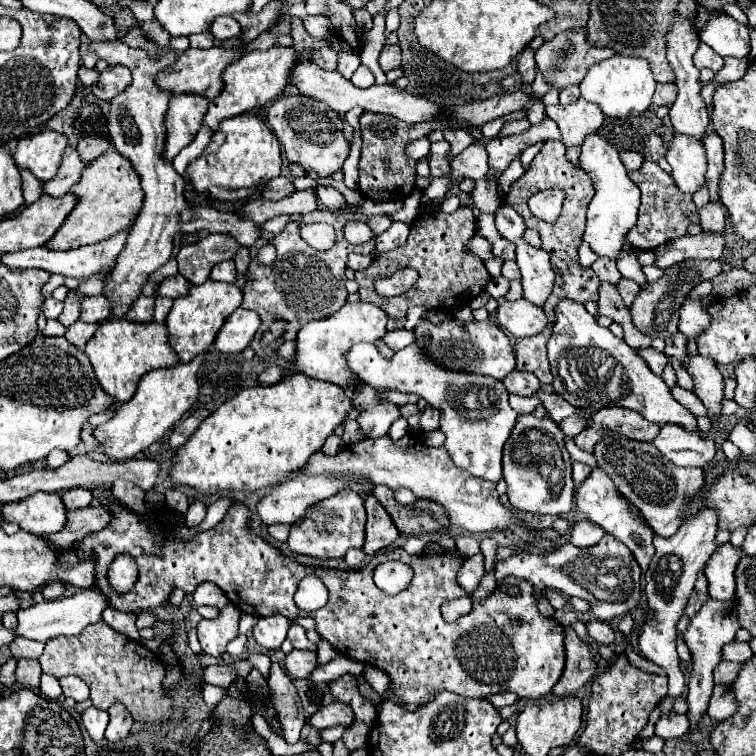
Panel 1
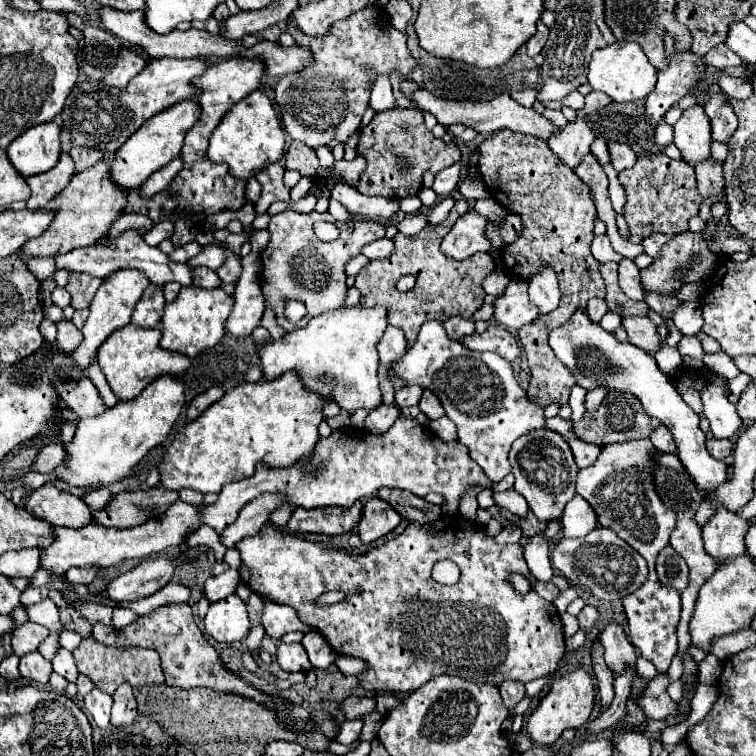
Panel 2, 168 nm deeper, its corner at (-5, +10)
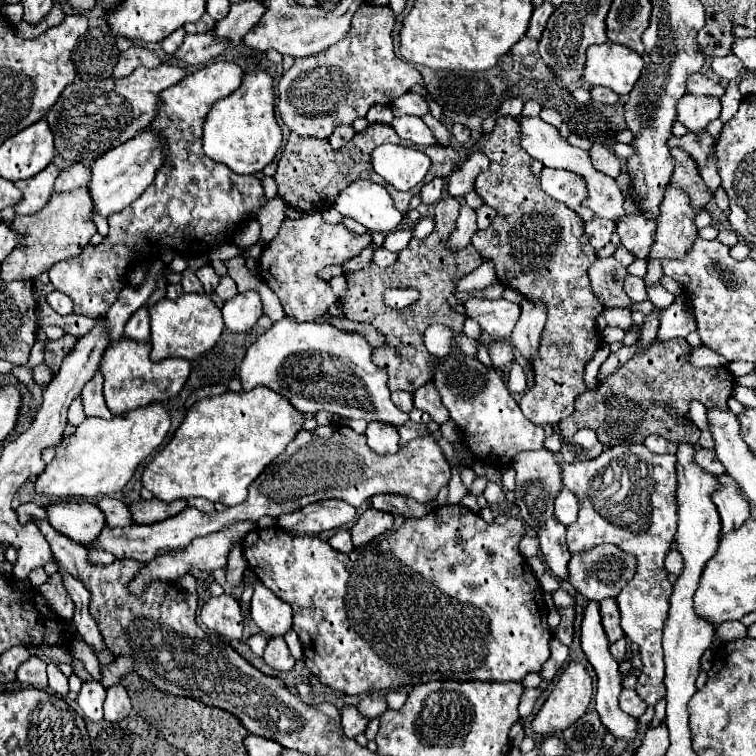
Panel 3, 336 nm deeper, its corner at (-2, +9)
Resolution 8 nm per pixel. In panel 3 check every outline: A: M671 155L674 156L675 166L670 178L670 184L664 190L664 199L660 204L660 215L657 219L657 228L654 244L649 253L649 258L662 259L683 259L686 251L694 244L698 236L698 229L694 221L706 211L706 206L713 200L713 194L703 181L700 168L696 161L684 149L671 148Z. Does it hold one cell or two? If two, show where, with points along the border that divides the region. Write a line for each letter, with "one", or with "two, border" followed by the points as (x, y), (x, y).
A: two, border (670, 184), (672, 183), (684, 191), (698, 214)

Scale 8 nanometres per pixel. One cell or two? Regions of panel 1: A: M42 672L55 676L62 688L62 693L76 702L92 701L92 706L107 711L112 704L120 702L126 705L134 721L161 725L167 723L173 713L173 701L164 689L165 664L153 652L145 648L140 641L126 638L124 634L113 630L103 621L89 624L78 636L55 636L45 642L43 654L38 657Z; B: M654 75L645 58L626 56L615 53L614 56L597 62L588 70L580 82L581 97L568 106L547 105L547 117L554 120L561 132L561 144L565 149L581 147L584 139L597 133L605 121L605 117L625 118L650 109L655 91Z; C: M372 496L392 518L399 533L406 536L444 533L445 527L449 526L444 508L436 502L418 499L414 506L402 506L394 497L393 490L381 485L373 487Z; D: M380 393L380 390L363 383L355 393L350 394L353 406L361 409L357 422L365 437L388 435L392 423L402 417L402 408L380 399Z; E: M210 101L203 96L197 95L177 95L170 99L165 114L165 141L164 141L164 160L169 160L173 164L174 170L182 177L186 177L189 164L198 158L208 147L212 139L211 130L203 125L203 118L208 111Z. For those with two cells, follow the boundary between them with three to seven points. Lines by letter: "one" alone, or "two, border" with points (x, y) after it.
A: two, border (58, 679), (70, 674), (79, 677), (88, 686), (90, 697)
B: two, border (581, 98), (595, 103), (605, 116)
C: one
D: one
E: two, border (203, 125), (188, 143), (172, 161)

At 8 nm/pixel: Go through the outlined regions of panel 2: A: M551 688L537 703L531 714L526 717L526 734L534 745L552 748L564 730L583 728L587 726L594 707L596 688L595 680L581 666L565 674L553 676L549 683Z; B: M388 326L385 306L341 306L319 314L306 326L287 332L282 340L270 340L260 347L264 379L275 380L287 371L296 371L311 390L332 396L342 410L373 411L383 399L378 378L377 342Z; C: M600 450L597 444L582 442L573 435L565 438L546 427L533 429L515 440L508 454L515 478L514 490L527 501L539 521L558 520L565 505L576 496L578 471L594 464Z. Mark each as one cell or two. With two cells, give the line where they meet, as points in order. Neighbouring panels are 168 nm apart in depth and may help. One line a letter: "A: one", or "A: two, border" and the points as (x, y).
A: one
B: one
C: two, border (567, 438), (566, 442), (579, 469)

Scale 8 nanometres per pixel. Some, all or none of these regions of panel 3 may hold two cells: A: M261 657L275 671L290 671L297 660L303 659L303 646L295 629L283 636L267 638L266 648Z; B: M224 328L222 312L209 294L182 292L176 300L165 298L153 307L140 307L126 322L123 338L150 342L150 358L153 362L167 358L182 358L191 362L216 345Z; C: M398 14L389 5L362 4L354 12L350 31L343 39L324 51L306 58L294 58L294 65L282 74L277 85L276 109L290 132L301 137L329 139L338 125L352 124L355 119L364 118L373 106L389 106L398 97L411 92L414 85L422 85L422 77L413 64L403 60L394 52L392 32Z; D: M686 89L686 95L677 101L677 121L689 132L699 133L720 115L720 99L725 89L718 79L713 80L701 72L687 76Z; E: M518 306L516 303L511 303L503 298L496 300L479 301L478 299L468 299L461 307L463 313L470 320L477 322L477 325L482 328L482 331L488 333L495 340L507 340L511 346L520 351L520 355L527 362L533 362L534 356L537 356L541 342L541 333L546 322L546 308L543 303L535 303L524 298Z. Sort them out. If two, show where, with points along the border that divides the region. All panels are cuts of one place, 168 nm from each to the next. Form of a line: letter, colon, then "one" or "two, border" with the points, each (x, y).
A: two, border (283, 635), (289, 653), (296, 660)
B: two, border (149, 308), (149, 325), (149, 341)
C: one
D: two, border (687, 92), (707, 94), (719, 99)
E: two, border (521, 306), (517, 321), (508, 340)

